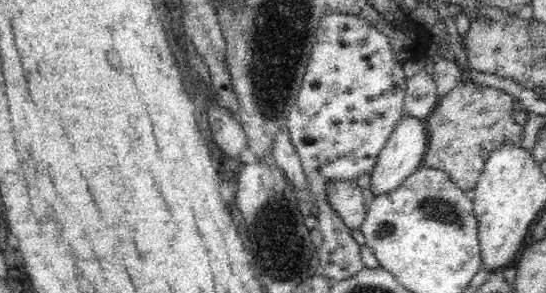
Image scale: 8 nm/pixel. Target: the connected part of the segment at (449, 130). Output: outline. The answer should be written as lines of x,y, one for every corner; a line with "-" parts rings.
459,81
426,118
428,144
422,164
446,172
457,188
471,194
492,152
501,146
521,144
524,139
523,126
513,118
513,101
514,97
501,89

